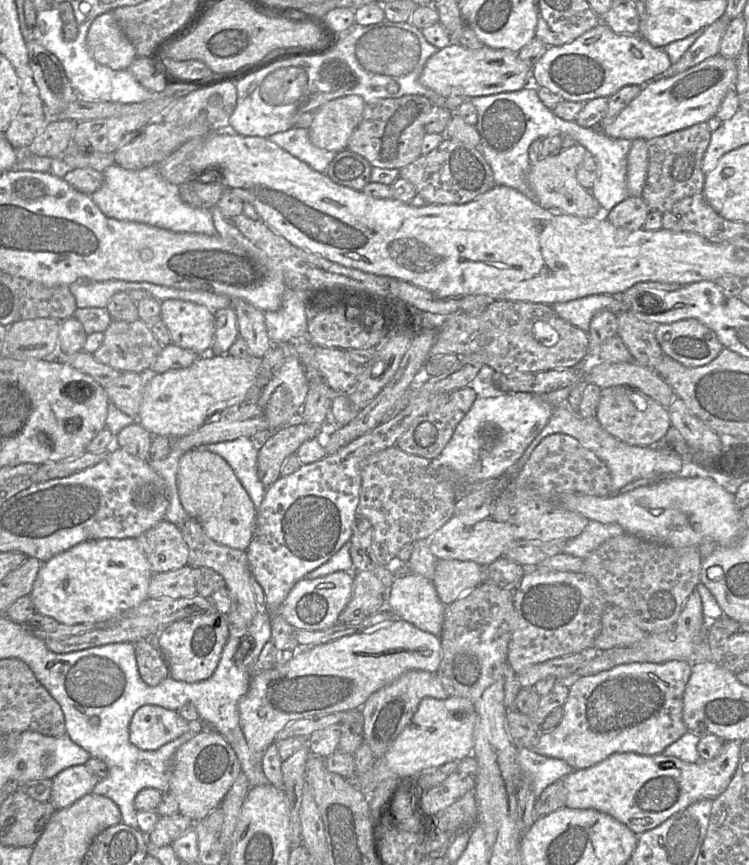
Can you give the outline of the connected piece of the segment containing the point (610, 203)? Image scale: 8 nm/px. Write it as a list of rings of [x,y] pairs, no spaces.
[[[561,118],[557,120],[556,125],[560,131],[551,133],[551,137],[561,136],[562,139],[570,137],[577,144],[583,146],[597,161],[598,176],[589,191],[600,204],[602,211],[609,213],[616,205],[629,197],[627,156],[632,146],[632,140],[610,138],[599,129],[583,128],[578,126],[575,121],[565,121]]]

